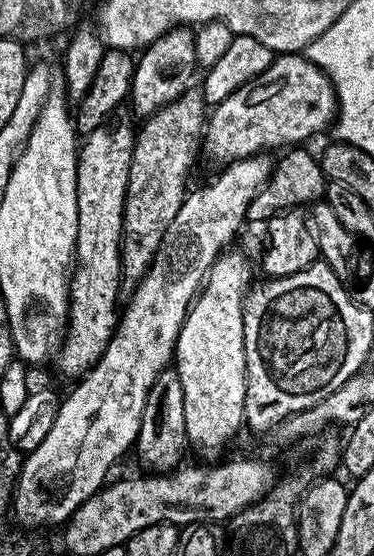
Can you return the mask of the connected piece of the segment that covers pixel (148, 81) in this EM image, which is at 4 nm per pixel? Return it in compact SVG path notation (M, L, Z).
M187 27L171 29L138 54L135 74L131 80L129 105L140 113L140 118L146 119L161 107L178 99L181 94L188 92L192 88L191 80L194 79L195 73L197 77L194 32Z

